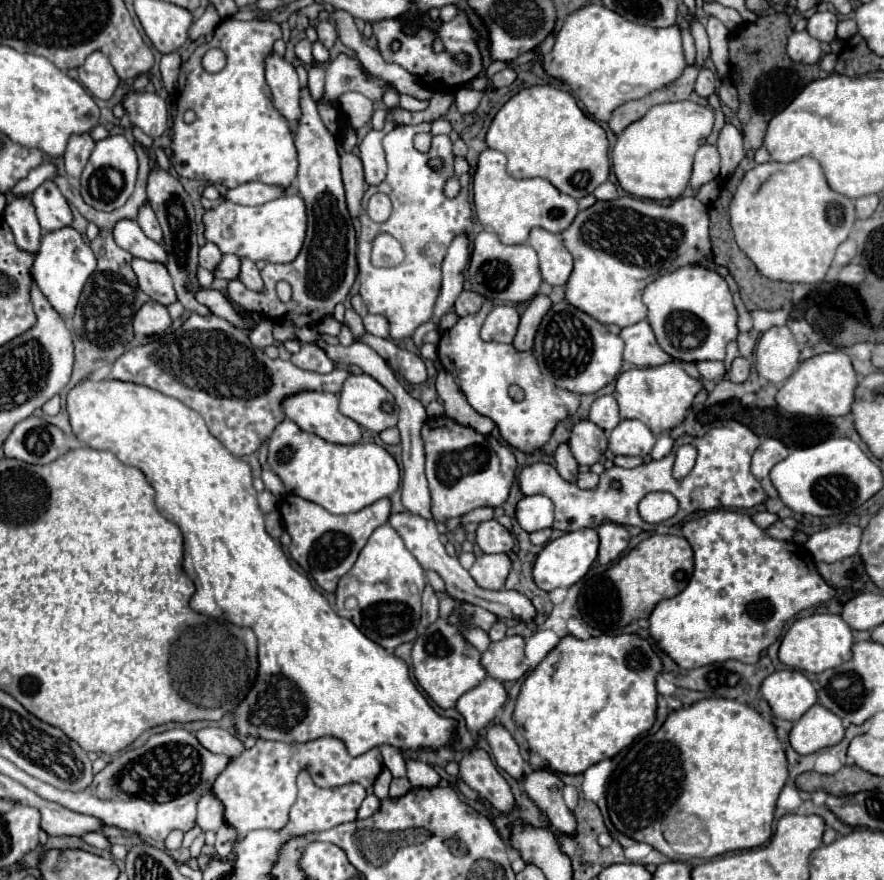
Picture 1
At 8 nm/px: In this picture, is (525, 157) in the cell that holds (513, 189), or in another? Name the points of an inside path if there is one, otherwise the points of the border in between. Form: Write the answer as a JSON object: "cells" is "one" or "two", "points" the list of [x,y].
{"cells":"two","points":[[488,147],[505,154],[507,157],[506,171],[513,178],[545,178],[557,190],[572,196],[578,201]]}

